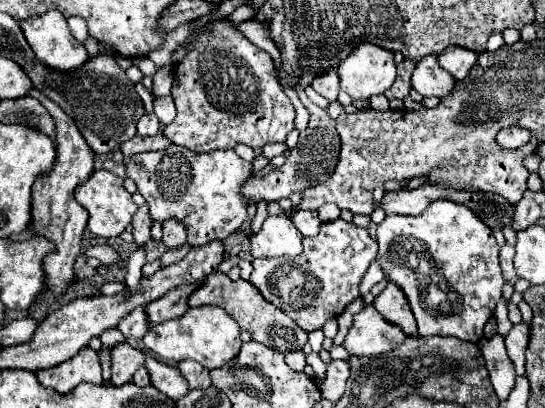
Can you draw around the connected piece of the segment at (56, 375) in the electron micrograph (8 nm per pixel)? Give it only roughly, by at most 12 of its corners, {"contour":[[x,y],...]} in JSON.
{"contour":[[85,346],[71,360],[39,370],[43,386],[71,392],[101,384],[99,356]]}

